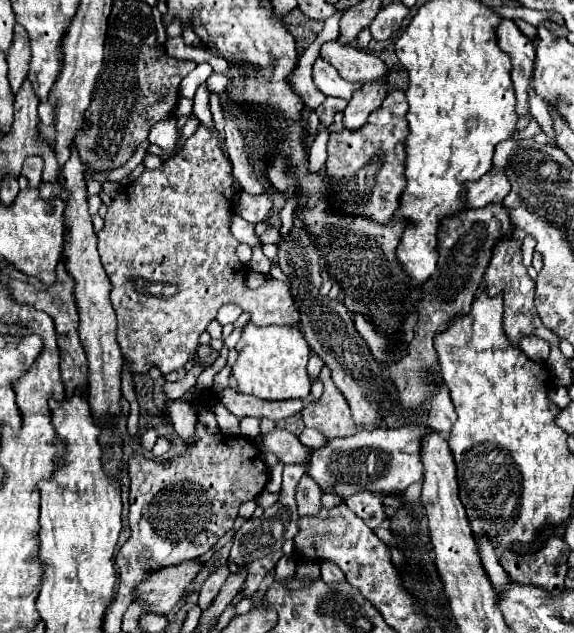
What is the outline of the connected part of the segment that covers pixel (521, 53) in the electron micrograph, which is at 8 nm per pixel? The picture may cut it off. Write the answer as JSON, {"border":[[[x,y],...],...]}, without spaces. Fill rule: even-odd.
{"border":[[[505,19],[499,25],[499,47],[511,55],[513,61],[513,85],[517,95],[517,117],[529,115],[529,83],[531,83],[531,69],[535,61],[535,47],[533,41],[519,31],[515,21]]]}

